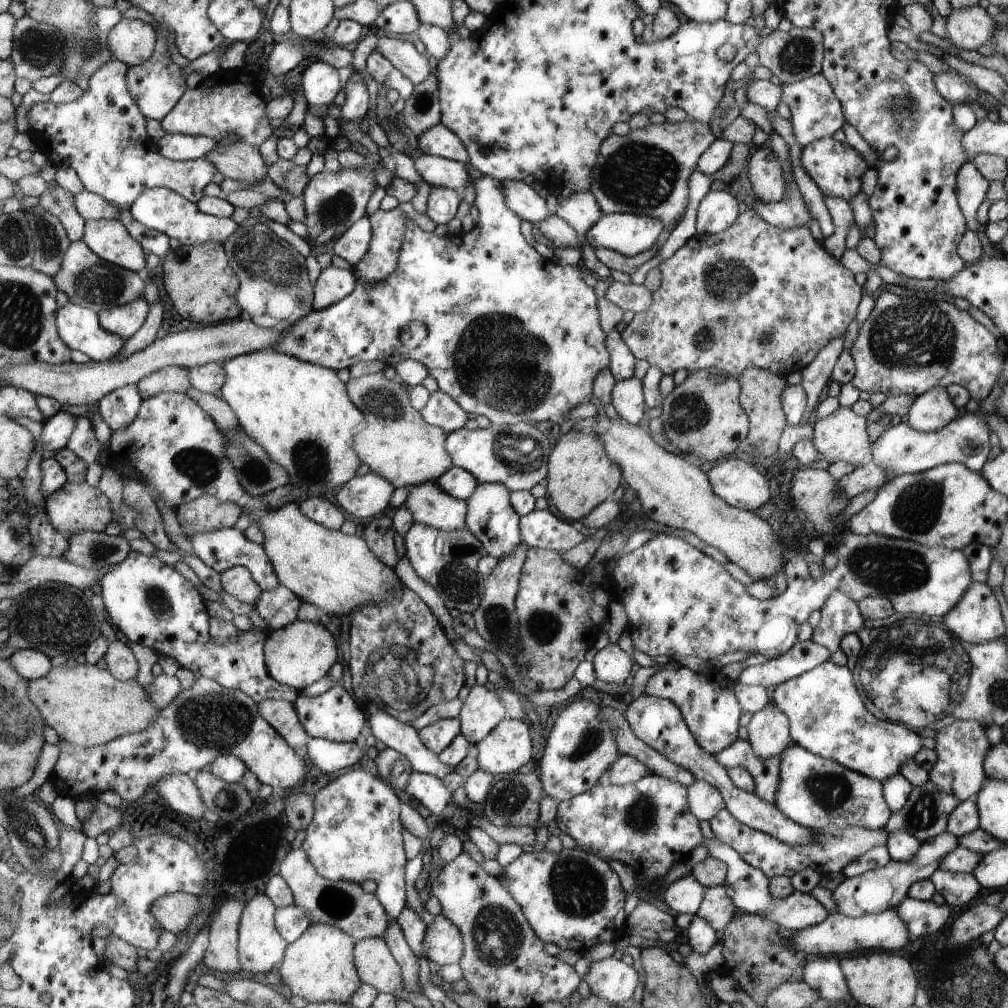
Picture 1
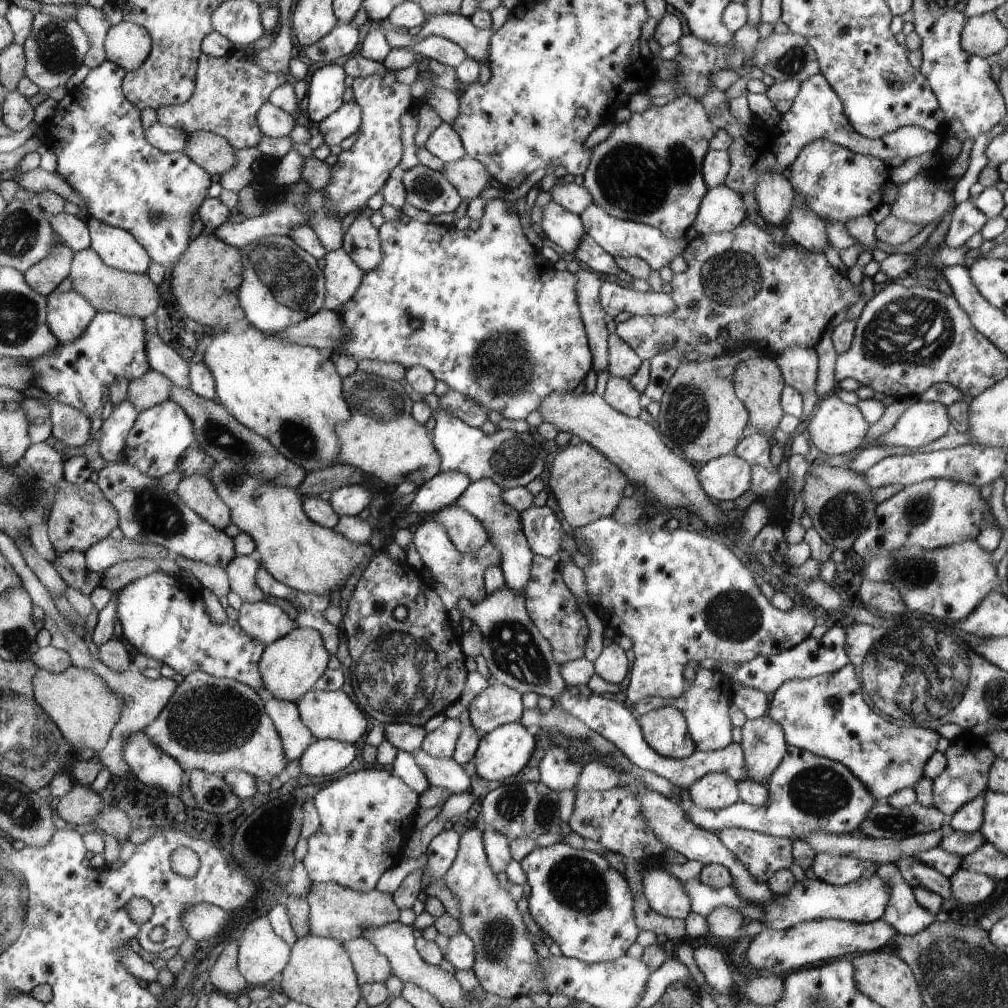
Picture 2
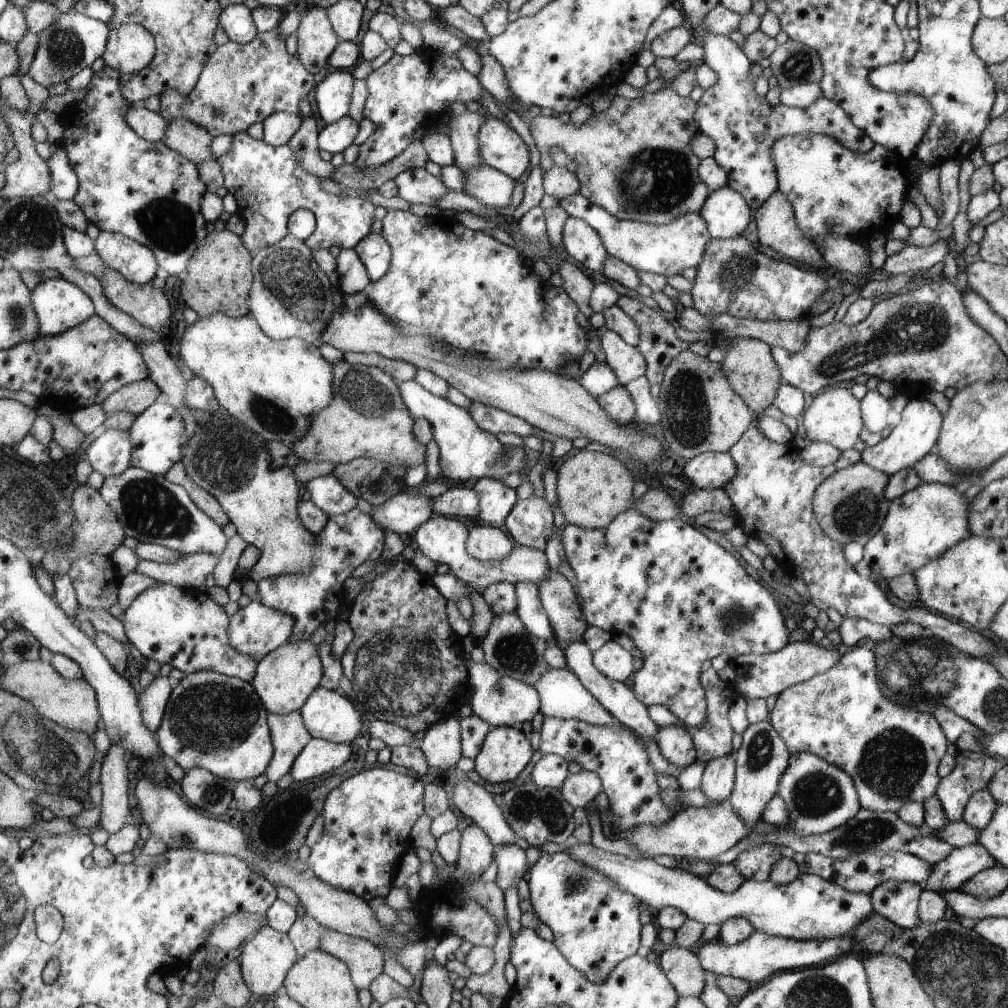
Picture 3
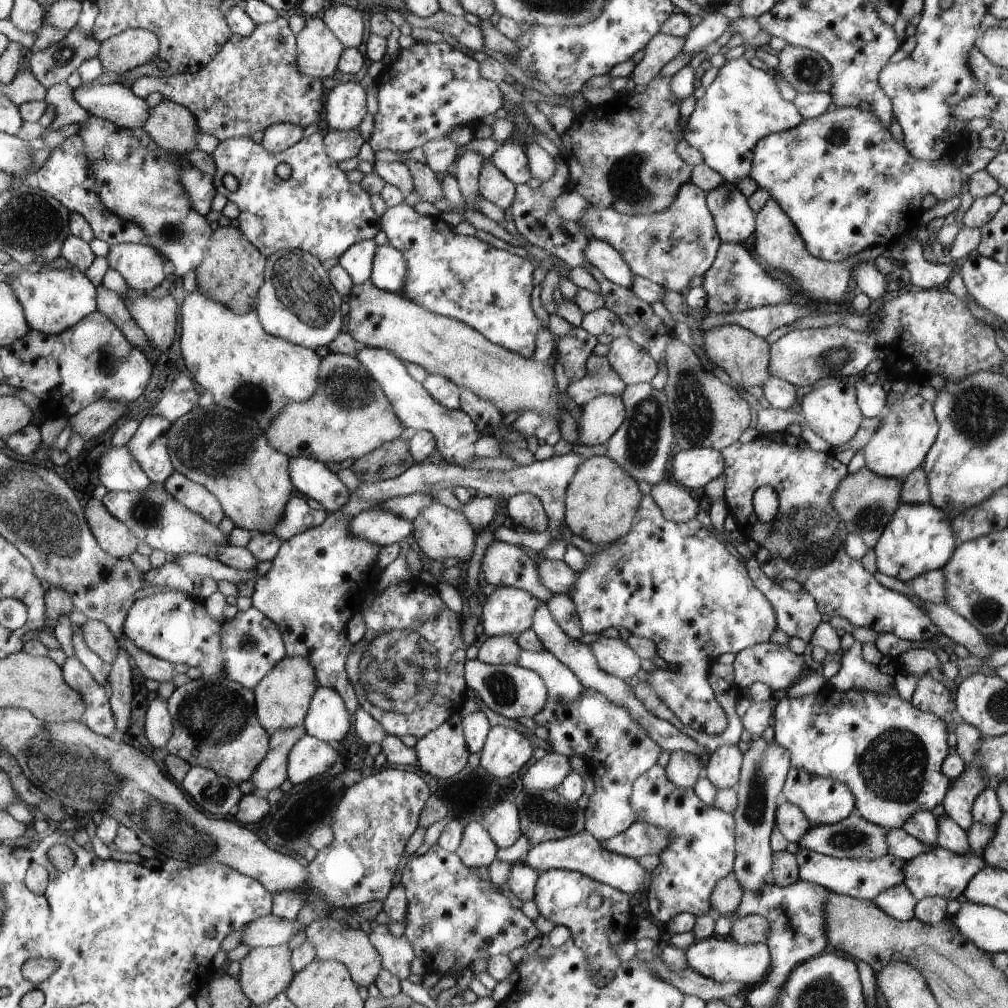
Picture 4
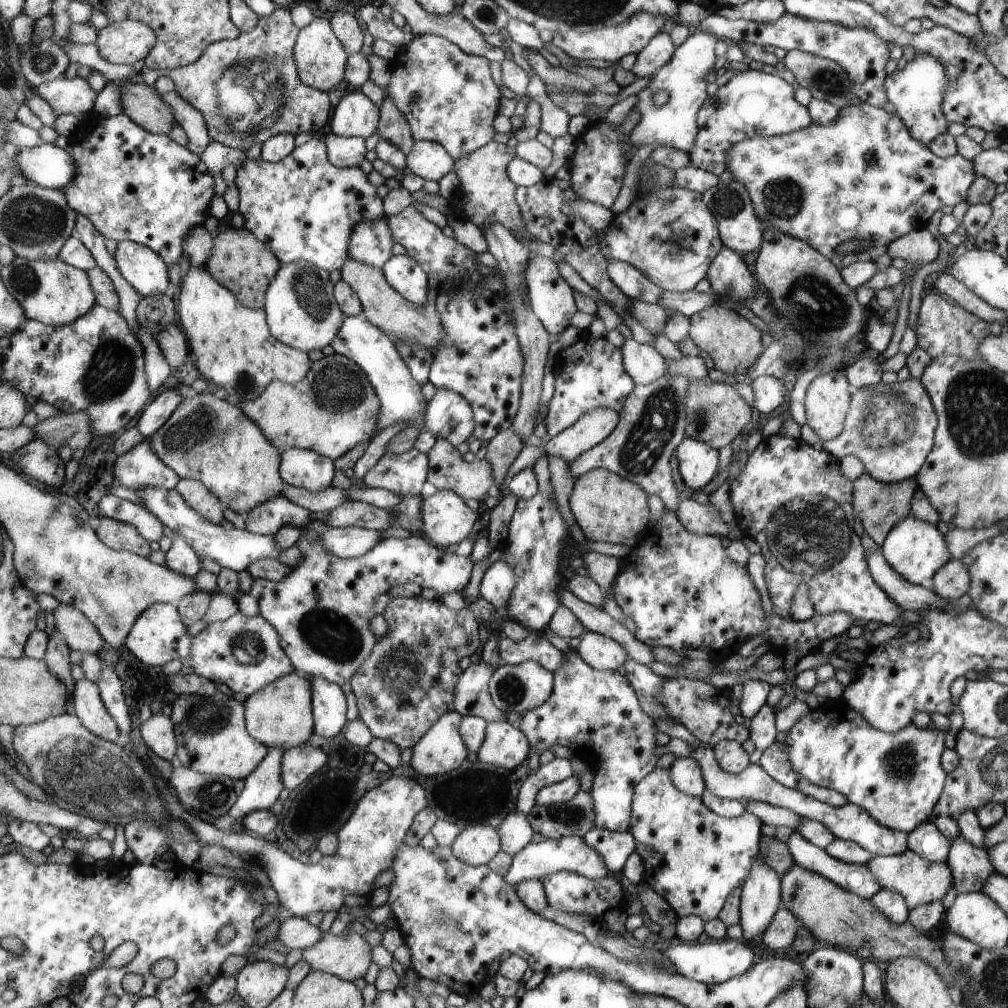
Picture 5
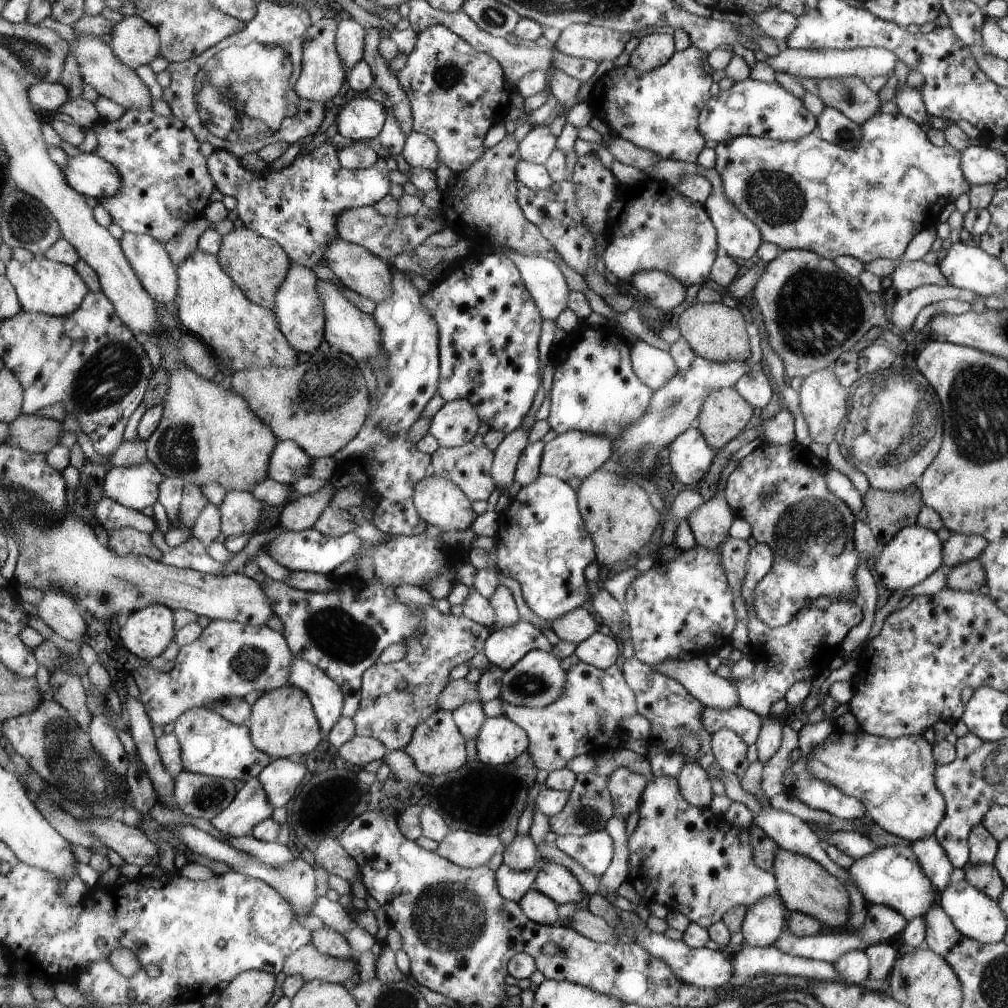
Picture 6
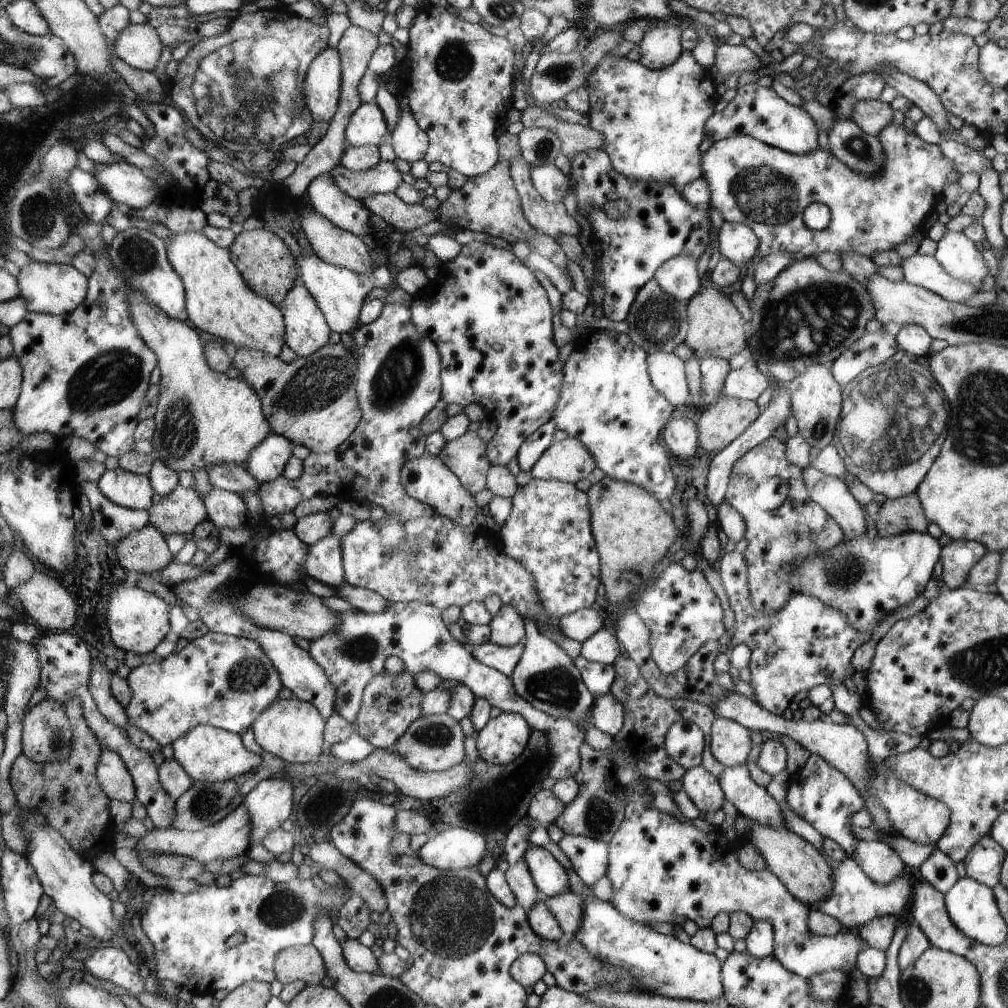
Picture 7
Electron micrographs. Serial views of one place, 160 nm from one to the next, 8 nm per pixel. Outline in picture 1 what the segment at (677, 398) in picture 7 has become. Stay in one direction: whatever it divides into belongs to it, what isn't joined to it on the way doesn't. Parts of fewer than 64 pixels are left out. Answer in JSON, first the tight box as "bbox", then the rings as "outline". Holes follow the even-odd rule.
{"bbox":[607,329,637,381],"outline":[[[614,329],[608,333],[607,349],[610,351],[611,362],[609,368],[617,381],[634,377],[634,367],[637,358],[626,346],[622,335]]]}

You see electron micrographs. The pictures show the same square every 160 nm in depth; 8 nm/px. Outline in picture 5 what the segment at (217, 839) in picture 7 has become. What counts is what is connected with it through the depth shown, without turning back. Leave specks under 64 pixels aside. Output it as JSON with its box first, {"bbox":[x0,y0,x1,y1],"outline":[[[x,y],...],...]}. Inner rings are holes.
{"bbox":[227,747,284,825],"outline":[[[280,747],[268,748],[267,756],[245,778],[245,787],[229,810],[227,821],[237,825],[243,816],[254,809],[272,808],[284,788],[280,768],[282,755]]]}

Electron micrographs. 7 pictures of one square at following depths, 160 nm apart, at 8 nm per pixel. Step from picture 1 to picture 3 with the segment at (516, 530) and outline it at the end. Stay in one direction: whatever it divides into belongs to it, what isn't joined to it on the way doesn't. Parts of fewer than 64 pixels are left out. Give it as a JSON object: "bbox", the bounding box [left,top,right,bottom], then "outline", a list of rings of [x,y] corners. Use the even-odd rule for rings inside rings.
{"bbox":[432,484,560,647],"outline":[[[472,484],[455,485],[440,496],[432,497],[434,515],[451,515],[456,518],[476,518],[479,514],[478,492]],[[518,582],[513,586],[516,586],[516,596],[519,599],[516,613],[518,618],[522,620],[524,628],[532,636],[536,636],[536,638],[540,638],[544,642],[554,642],[555,645],[560,647],[558,638],[554,634],[554,628],[552,628],[544,608],[542,608],[538,586],[532,584],[532,582]]]}

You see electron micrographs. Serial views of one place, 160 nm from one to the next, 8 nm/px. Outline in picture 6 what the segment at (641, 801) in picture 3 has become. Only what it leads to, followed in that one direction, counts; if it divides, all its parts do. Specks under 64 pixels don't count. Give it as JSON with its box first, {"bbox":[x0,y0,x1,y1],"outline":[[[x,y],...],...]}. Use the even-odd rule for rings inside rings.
{"bbox":[498,654,646,820],"outline":[[[575,654],[562,659],[562,663],[564,672],[568,674],[568,684],[566,684],[562,698],[552,702],[550,706],[546,706],[546,708],[524,707],[506,702],[501,695],[498,697],[503,716],[511,719],[514,723],[518,723],[527,732],[527,738],[530,740],[528,752],[530,752],[537,770],[545,770],[548,774],[554,770],[566,768],[568,761],[582,754],[593,756],[613,750],[612,746],[616,746],[616,738],[627,736],[622,726],[624,718],[637,714],[635,692],[631,686],[628,686],[619,664],[610,666],[607,670],[601,670],[584,663]],[[626,766],[616,771],[608,781],[608,791],[611,792],[612,803],[615,804],[615,816],[627,820],[636,810],[646,787],[646,778],[642,774],[636,774]]]}

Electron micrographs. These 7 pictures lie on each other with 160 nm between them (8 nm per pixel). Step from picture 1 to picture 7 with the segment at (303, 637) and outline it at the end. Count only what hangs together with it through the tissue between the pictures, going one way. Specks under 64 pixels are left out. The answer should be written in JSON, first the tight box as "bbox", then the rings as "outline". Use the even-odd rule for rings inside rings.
{"bbox":[251,697,324,764],"outline":[[[292,697],[290,700],[278,700],[268,710],[264,710],[262,716],[252,726],[251,731],[254,733],[256,743],[264,752],[269,752],[289,764],[310,763],[316,759],[316,756],[320,756],[322,746],[324,746],[324,738],[322,738],[322,734],[324,734],[324,718],[320,716],[321,713],[316,710],[312,703],[304,702],[297,697]]]}

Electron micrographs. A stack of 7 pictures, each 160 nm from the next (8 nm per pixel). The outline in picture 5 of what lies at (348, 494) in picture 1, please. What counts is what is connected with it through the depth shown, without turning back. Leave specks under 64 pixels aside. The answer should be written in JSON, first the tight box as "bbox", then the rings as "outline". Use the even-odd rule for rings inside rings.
{"bbox":[280,448,334,493],"outline":[[[291,448],[282,452],[280,474],[293,487],[317,493],[330,487],[334,461],[308,449]]]}

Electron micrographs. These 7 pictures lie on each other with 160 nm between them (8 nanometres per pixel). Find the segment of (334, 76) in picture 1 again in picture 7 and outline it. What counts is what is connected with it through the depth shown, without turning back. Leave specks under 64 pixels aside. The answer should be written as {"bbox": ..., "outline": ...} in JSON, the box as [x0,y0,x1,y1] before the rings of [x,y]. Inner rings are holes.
{"bbox":[346,101,391,147],"outline":[[[374,101],[368,104],[362,103],[352,114],[346,133],[350,147],[378,146],[382,136],[386,136],[391,129],[387,122],[384,122],[386,116],[382,116],[382,111]]]}

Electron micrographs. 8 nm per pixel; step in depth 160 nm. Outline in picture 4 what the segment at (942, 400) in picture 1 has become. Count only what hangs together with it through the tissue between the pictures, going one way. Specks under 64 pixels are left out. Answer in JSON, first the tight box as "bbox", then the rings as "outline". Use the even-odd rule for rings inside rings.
{"bbox":[863,394,939,482],"outline":[[[920,394],[898,401],[882,414],[882,425],[863,447],[865,466],[883,477],[897,478],[901,482],[923,463],[926,453],[936,440],[939,426],[934,414],[933,404]]]}

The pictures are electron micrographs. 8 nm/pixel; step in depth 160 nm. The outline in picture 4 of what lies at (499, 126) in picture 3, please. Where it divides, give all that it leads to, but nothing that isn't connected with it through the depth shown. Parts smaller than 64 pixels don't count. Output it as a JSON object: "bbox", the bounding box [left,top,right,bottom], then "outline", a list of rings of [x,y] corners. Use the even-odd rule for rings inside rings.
{"bbox":[490,143,531,186],"outline":[[[502,143],[490,157],[494,164],[517,186],[528,182],[531,174],[522,143]]]}

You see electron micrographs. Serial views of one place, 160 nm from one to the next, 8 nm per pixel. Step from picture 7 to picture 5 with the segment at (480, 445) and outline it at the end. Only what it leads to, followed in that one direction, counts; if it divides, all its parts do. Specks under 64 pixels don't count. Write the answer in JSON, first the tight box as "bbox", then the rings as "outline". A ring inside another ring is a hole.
{"bbox":[427,439,495,502],"outline":[[[437,439],[433,447],[427,452],[430,459],[430,472],[427,474],[427,481],[431,482],[438,489],[446,489],[462,496],[462,498],[474,498],[483,502],[484,495],[495,484],[492,465],[485,458],[476,459],[472,462],[462,460],[462,451],[452,446],[448,439]]]}

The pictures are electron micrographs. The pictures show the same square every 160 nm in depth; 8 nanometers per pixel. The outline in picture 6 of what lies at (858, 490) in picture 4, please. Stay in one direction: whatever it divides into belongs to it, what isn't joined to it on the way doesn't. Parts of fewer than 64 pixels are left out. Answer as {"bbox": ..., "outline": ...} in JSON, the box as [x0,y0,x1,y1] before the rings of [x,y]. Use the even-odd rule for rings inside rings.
{"bbox":[863,485,923,546],"outline":[[[915,485],[900,492],[884,492],[870,488],[863,499],[866,520],[880,546],[886,545],[894,535],[918,522],[923,508],[920,490]]]}

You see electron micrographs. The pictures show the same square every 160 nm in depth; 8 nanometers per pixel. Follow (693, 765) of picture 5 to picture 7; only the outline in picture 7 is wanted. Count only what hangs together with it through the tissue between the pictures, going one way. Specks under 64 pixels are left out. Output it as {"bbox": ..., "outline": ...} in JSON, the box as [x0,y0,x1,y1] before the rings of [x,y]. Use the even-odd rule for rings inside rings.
{"bbox":[682,765,726,818],"outline":[[[701,765],[687,770],[682,776],[682,789],[698,808],[700,814],[707,818],[722,809],[726,800],[718,780]]]}

